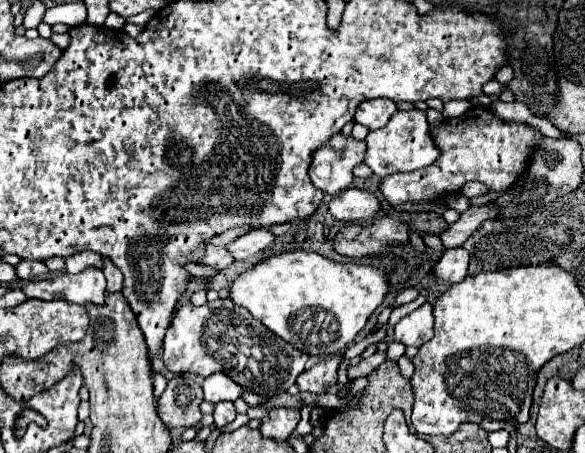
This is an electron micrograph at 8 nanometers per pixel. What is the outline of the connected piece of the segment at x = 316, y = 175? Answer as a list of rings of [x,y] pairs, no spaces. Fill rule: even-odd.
[[[335,134],[329,144],[313,154],[309,176],[325,194],[339,194],[353,182],[353,168],[365,160],[365,144],[351,136]]]

